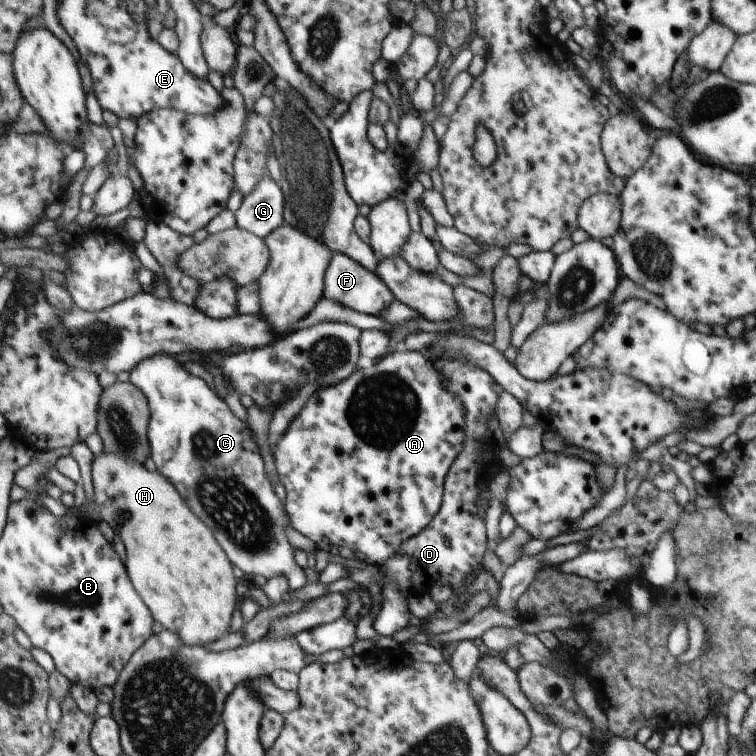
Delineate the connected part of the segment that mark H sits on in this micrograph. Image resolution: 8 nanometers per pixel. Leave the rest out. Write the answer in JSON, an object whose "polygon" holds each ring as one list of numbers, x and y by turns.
{"polygon":[[104,450,93,456,91,474,99,514,113,524,123,543,127,544,125,563,129,576,150,606,155,620,163,629,178,632,185,645,205,647,226,636,237,608,237,584,240,582,237,582,233,564,217,542,213,530,189,508,167,476,156,469,151,472,136,458]]}

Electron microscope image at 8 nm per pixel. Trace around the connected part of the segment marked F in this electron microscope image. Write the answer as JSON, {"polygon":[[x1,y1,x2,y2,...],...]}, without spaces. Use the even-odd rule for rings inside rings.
{"polygon":[[335,253,330,258,329,268,325,272,323,296,338,302,351,310,370,315,381,314,394,300,394,295,373,271,368,271,346,254]]}

